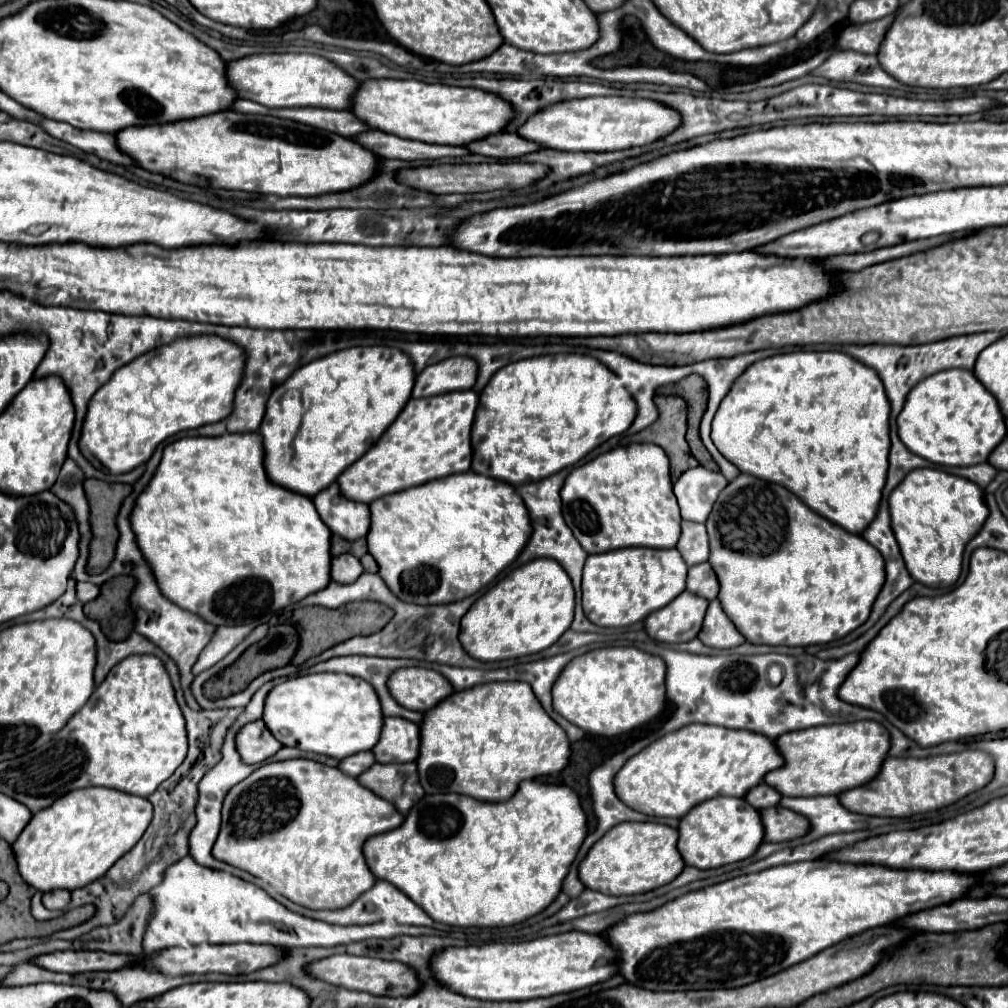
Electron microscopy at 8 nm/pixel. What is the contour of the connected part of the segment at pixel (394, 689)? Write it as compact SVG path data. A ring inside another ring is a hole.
M425 667L393 671L387 679L387 689L399 705L421 713L429 711L453 693L453 687L449 687L449 681L443 675Z

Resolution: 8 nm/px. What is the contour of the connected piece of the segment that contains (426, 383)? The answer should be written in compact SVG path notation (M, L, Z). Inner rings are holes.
M449 357L437 365L425 367L421 375L415 379L413 395L419 397L433 397L441 393L471 389L477 379L477 363L467 357Z

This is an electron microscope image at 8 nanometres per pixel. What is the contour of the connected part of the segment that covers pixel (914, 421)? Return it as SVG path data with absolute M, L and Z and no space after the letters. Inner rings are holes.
M960 368L939 371L913 387L897 417L897 433L909 451L945 467L985 463L989 453L1007 435L997 399L979 383L973 370Z

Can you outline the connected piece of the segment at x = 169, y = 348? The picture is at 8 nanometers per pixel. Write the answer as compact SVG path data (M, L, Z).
M193 337L177 339L169 345L157 347L131 363L119 367L113 377L93 395L83 421L79 449L83 455L91 455L111 473L129 473L135 467L149 461L155 447L185 429L195 429L201 425L217 423L229 415L233 405L233 393L241 381L245 365L245 353L231 341L221 341L221 337Z

